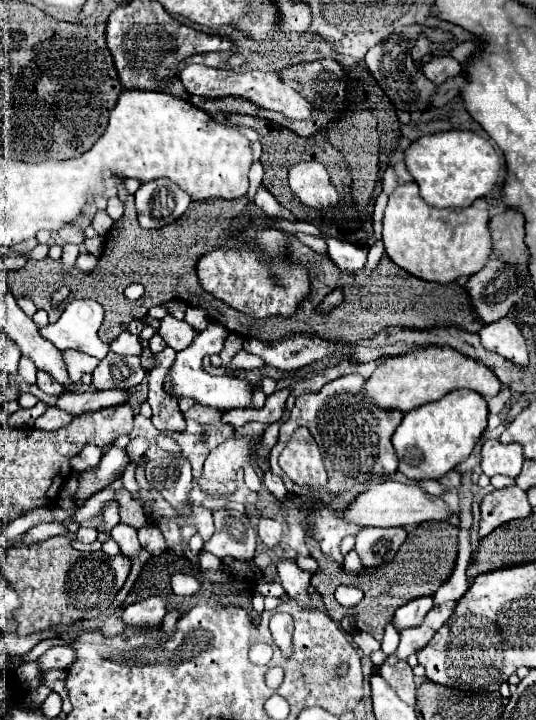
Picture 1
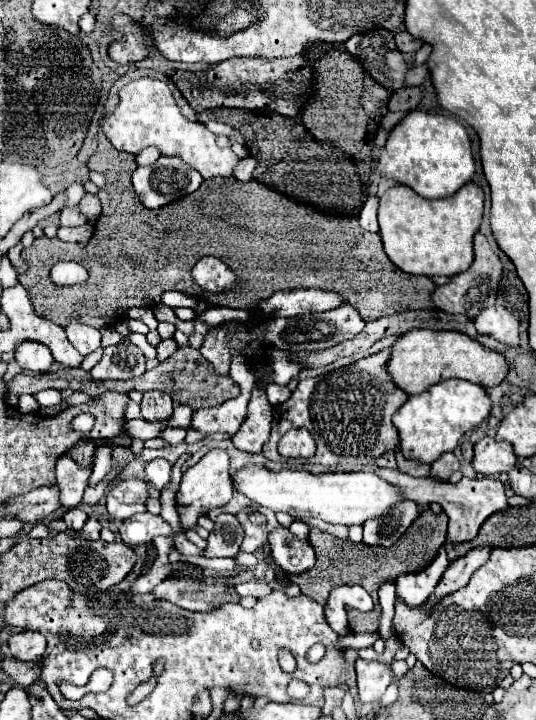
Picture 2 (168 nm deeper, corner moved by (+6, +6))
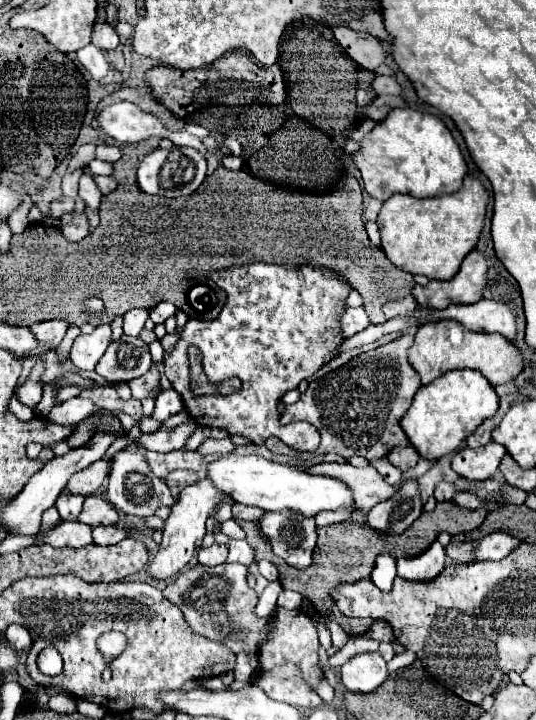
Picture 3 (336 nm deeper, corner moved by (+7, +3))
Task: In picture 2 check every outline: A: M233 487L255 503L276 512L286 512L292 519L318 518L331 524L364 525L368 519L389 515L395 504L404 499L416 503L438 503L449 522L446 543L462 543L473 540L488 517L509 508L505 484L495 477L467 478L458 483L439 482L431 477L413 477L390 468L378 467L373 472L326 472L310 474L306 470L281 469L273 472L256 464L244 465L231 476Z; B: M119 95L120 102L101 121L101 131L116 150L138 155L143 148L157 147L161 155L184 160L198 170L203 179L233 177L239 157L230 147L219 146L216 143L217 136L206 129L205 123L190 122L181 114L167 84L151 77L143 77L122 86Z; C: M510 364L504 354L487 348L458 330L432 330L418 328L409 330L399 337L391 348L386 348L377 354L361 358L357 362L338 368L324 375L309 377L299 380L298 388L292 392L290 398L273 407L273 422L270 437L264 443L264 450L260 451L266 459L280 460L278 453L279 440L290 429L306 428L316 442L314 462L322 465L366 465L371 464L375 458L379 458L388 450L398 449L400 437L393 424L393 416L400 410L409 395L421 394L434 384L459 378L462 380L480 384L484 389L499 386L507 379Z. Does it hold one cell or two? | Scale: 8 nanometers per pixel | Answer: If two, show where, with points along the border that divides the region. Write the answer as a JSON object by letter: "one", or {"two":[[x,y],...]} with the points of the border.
{"A":{"two":[[374,473],[389,482],[405,498]]},"B":"one","C":{"two":[[391,348],[389,358],[386,361],[386,370],[390,378],[409,394]]}}

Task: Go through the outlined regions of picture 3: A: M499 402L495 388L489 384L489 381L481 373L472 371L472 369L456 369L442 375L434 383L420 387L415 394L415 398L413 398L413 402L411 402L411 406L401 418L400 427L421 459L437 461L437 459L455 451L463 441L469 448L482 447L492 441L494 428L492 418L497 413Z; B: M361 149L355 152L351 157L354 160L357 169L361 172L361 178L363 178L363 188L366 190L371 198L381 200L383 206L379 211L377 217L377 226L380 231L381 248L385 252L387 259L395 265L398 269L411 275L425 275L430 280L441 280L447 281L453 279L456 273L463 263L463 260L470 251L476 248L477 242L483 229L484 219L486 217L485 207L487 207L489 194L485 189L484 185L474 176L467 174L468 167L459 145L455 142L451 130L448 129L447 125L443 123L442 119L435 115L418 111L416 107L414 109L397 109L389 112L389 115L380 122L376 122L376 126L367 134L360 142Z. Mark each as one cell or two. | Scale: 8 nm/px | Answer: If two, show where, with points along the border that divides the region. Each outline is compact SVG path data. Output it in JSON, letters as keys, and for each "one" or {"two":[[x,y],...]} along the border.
{"A":{"two":[[491,419],[489,418],[481,422],[465,440]]},"B":{"two":[[467,174],[463,178],[461,186],[455,192],[424,198],[396,192],[383,202]]}}

